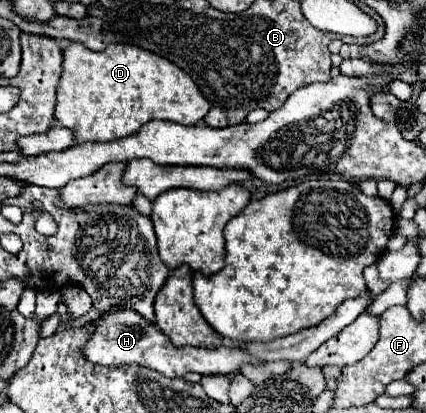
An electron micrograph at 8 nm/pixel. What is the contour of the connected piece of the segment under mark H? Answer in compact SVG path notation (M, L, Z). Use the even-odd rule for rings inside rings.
M115 307L109 313L101 313L97 321L93 321L93 331L89 341L83 345L83 355L91 363L107 365L107 367L119 367L137 363L149 369L159 371L165 377L183 377L189 371L201 373L201 375L229 375L233 371L239 371L245 363L259 365L261 361L255 361L247 351L235 349L235 347L217 347L217 349L201 349L201 347L173 347L167 335L161 333L155 325L151 325L145 317L141 317L131 307Z

